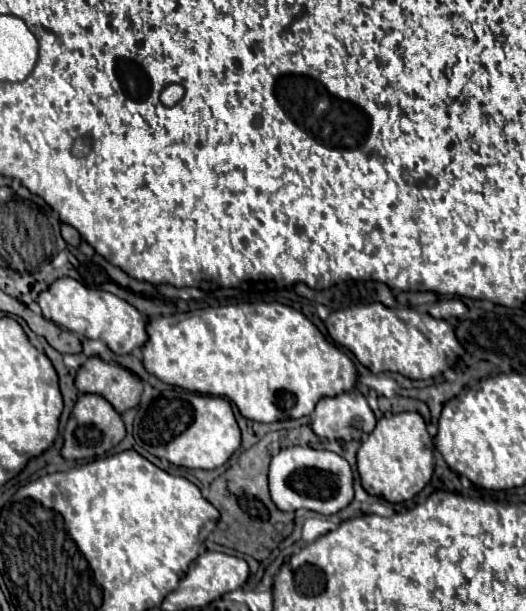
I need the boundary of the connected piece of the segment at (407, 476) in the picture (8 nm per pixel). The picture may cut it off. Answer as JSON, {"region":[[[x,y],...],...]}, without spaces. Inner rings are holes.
{"region":[[[399,412],[377,420],[375,430],[357,452],[357,470],[365,492],[391,504],[411,500],[419,494],[433,476],[433,442],[421,414]]]}

